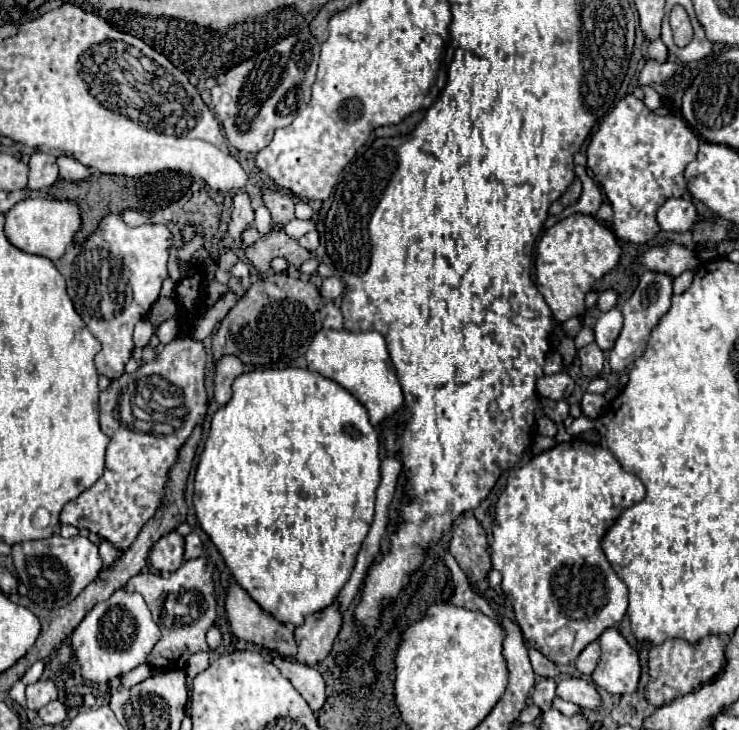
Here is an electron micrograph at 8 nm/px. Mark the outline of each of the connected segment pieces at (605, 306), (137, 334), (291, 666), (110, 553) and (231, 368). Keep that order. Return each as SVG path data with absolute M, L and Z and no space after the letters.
M604 291L598 297L598 301L596 301L596 309L602 311L602 313L606 313L608 309L612 309L614 305L616 305L616 293L614 291Z
M148 319L140 321L136 325L136 329L134 329L134 345L136 347L146 347L148 341L150 341L150 337L152 337L152 333L154 333L154 325Z
M270 651L270 655L274 659L274 665L284 673L284 677L290 679L290 683L304 697L304 701L318 713L328 699L322 675L310 665L302 665L302 663L296 663L296 661L282 659L276 651Z
M102 541L102 543L100 543L100 557L102 557L102 561L104 561L104 569L110 567L110 563L116 561L120 555L122 555L122 551L114 549L108 541Z
M224 355L216 363L216 375L214 375L214 401L218 405L226 405L232 397L232 381L244 371L242 361L236 355Z

